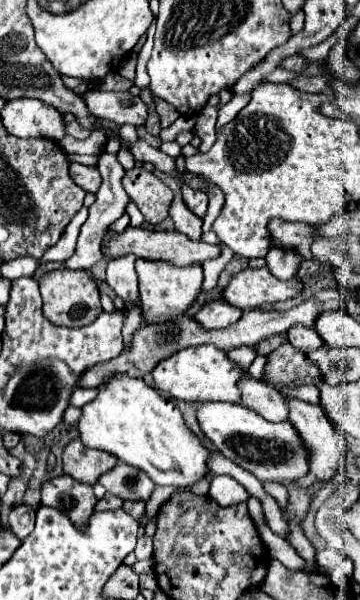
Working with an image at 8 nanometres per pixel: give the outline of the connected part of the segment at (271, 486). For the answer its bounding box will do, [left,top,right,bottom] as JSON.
[264,482,288,512]

